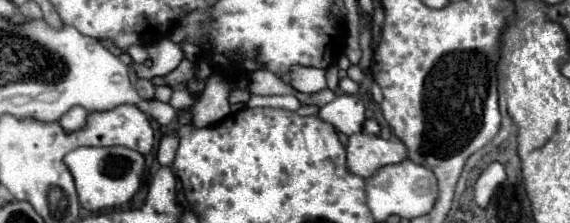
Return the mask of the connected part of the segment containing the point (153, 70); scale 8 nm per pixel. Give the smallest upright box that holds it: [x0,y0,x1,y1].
[134,39,184,79]

